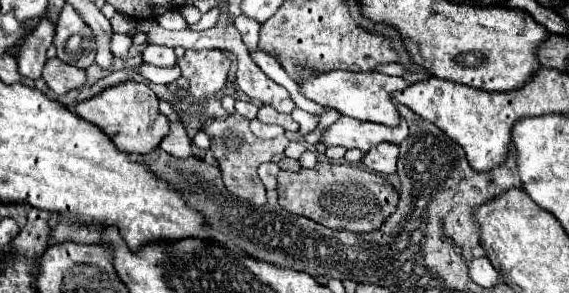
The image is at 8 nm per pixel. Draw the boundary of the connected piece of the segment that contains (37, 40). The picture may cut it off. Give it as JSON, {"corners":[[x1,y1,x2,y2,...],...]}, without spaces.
{"corners":[[41,18,39,26,35,30,31,30,25,40,21,40,19,44,19,52,17,52,17,72,21,72,23,78,29,80,37,80,41,78,41,70,47,62,45,52,53,42,53,32,55,26,49,22,49,18]]}

